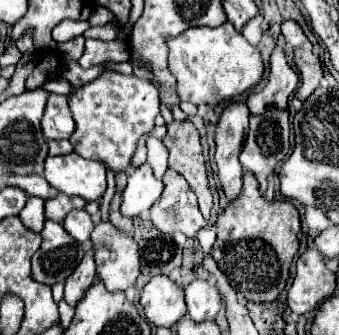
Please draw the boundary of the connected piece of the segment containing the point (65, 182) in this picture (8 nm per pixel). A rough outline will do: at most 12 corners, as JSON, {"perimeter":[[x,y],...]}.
{"perimeter":[[77,153],[45,159],[51,187],[97,201],[107,169]]}

